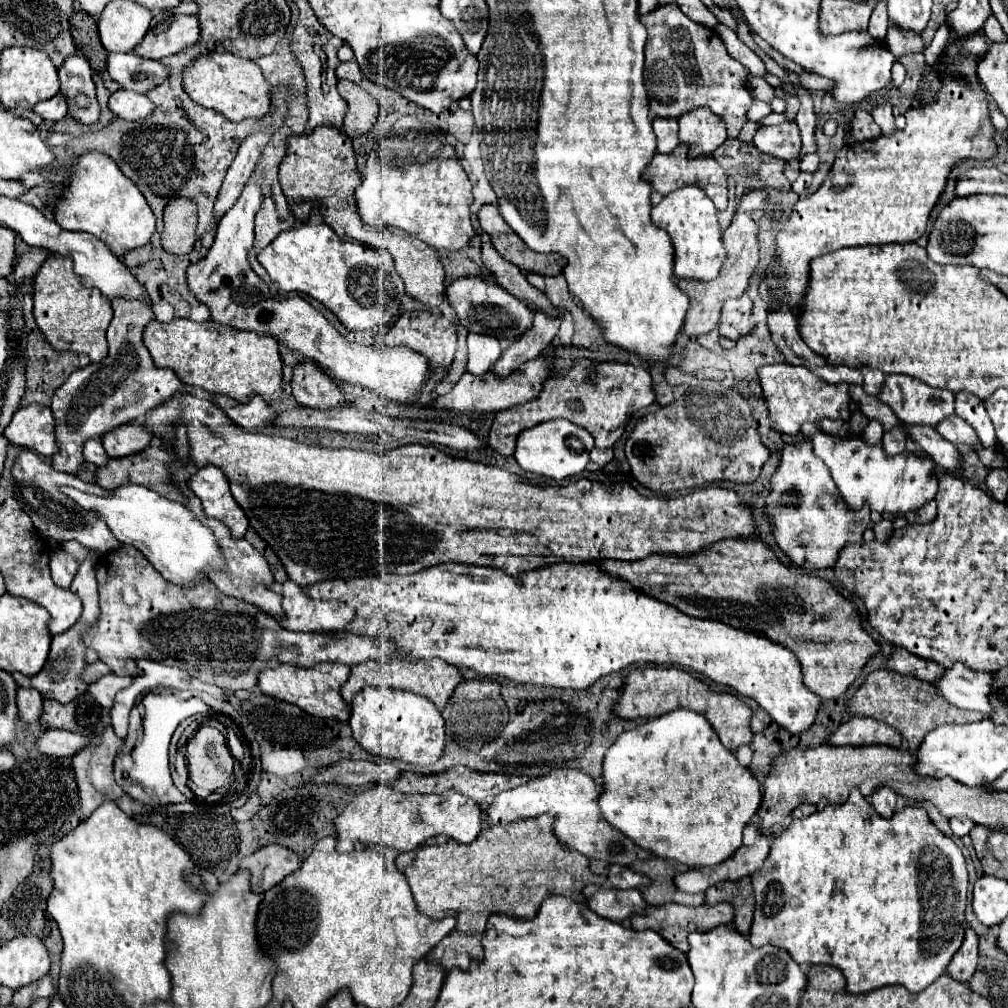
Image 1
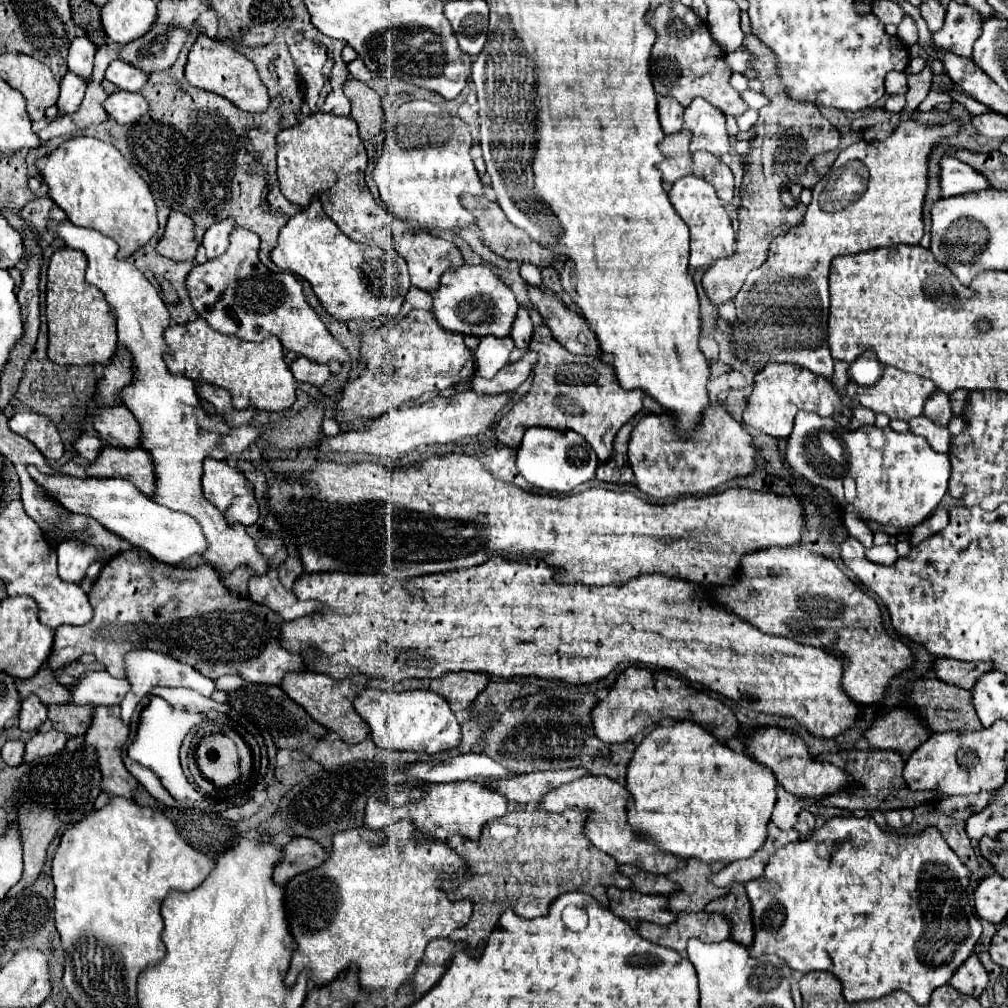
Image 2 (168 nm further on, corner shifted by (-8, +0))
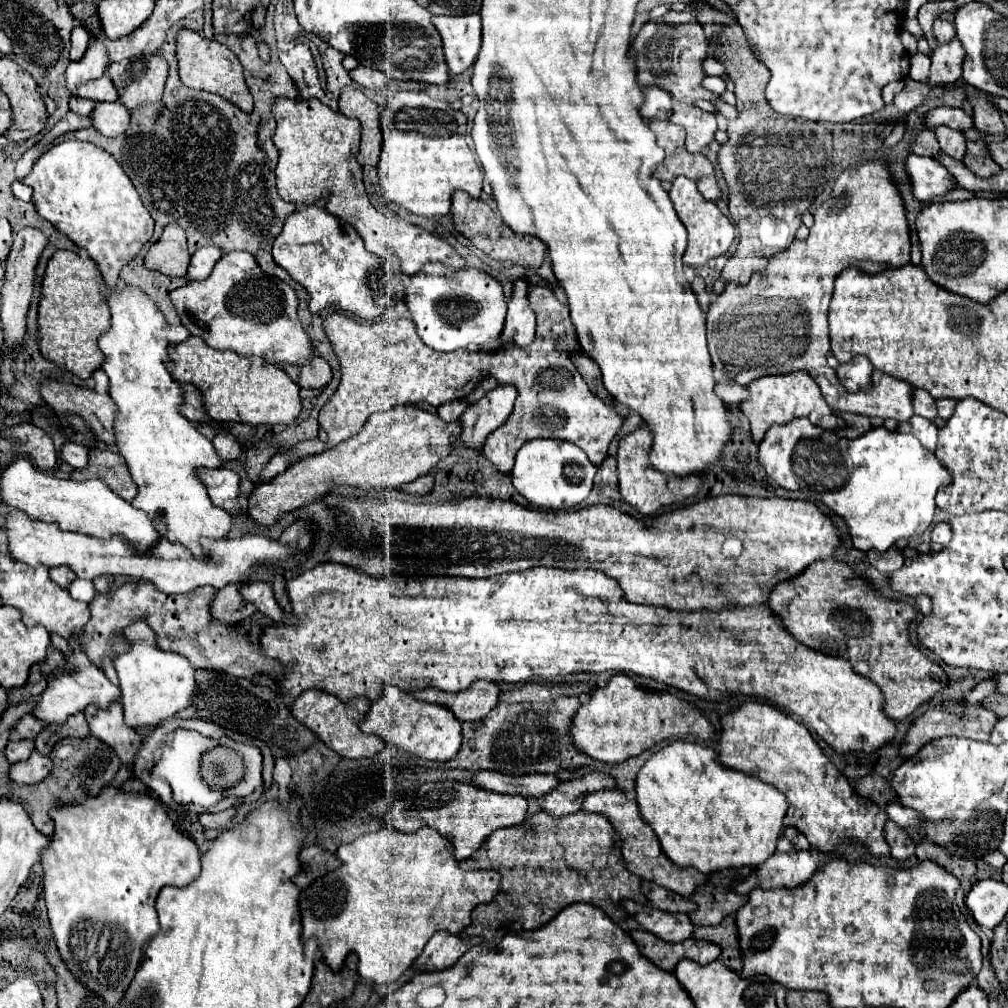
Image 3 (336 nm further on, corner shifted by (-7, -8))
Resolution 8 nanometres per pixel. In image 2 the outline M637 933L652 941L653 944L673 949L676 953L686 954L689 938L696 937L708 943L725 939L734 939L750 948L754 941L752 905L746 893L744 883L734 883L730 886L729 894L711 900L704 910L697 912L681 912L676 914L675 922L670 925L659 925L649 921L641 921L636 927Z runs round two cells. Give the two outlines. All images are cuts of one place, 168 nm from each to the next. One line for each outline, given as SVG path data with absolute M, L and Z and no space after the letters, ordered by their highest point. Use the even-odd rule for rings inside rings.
M734 883L729 894L711 900L704 907L708 913L724 913L731 922L731 939L750 948L754 941L752 905L744 883Z
M681 912L676 914L675 922L659 925L641 921L637 933L653 944L686 954L689 938L696 937L708 943L719 942L731 937L731 922L724 913Z

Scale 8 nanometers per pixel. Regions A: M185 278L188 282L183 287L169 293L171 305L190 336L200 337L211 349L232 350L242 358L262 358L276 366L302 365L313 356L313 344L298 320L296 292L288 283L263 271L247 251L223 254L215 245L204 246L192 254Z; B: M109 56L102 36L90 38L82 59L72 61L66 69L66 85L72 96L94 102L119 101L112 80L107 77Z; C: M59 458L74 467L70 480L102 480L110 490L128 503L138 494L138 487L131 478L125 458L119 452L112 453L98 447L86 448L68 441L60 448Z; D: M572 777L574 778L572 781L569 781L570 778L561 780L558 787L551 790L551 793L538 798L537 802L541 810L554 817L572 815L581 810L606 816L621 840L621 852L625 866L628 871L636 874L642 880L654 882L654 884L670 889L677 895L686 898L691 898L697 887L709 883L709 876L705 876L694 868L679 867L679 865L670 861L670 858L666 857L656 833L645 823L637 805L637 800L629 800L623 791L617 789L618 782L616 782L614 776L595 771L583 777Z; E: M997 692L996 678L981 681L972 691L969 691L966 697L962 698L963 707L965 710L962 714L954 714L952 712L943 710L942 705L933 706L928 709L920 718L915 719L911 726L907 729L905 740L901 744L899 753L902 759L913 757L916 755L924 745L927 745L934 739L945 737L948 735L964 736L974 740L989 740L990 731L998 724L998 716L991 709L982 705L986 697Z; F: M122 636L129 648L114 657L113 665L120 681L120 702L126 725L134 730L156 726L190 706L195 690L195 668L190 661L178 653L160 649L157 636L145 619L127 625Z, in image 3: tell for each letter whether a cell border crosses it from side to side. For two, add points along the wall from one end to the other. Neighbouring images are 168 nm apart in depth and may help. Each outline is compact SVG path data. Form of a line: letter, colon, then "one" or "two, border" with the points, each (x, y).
A: two, border (222, 253), (205, 278), (188, 282)
B: two, border (105, 74), (82, 81), (76, 87), (77, 95)
C: two, border (89, 448), (86, 464), (82, 467), (74, 468)
D: two, border (616, 789), (605, 788), (591, 792), (581, 803), (582, 809)
E: one
F: one

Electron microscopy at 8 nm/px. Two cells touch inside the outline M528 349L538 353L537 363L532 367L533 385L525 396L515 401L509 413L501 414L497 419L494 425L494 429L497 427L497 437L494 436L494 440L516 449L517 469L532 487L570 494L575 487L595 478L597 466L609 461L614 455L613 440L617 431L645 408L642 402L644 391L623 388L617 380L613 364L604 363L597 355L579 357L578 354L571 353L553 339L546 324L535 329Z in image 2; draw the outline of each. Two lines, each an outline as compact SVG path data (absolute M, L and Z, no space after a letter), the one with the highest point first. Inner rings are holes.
M546 324L535 329L528 349L538 353L537 363L532 367L533 385L525 396L515 401L509 413L501 414L497 419L494 425L497 437L494 436L494 440L517 450L525 431L531 427L572 430L588 441L601 463L609 461L614 455L613 440L617 431L645 408L642 402L644 391L623 388L613 364L604 363L597 355L579 357L571 353L553 339Z
M548 427L527 429L516 456L519 473L532 487L561 494L573 493L575 487L595 478L597 466L601 464L595 450L579 433Z

